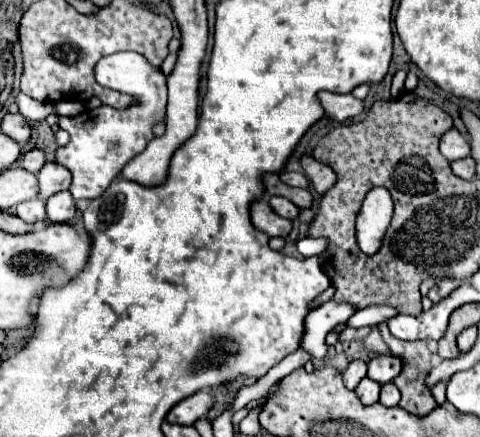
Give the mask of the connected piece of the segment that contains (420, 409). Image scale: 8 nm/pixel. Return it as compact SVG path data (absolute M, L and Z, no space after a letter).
M385 324L377 326L385 344L393 354L399 354L403 360L401 374L393 380L401 390L401 408L413 416L427 416L437 404L429 390L425 390L425 372L431 370L431 352L425 340L405 342L395 338Z

